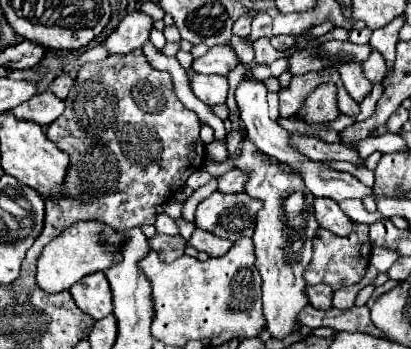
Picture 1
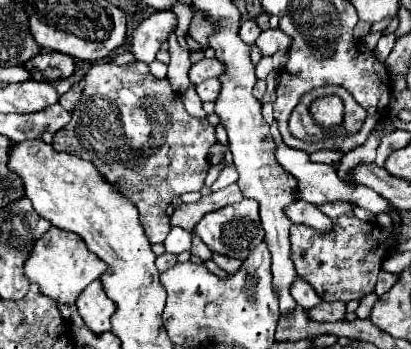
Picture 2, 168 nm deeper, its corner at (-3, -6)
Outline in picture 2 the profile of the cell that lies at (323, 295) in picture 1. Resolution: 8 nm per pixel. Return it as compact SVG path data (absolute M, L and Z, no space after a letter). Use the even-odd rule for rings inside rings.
M300 276L294 280L294 286L290 288L290 294L298 302L298 306L302 306L302 308L310 308L310 306L316 306L316 304L322 302L320 296L314 292L314 288Z

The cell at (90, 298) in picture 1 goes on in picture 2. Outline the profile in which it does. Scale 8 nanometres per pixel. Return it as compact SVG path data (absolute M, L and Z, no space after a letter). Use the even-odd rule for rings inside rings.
M94 280L76 300L78 314L82 316L84 324L92 332L108 332L110 330L110 316L116 312L116 304L106 296L102 284Z

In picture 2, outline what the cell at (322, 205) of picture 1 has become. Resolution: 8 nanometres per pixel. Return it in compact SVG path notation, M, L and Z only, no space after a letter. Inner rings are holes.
M296 200L290 206L286 206L286 216L294 224L308 224L320 232L328 232L332 228L332 218L322 214L316 206L310 206L310 202Z

